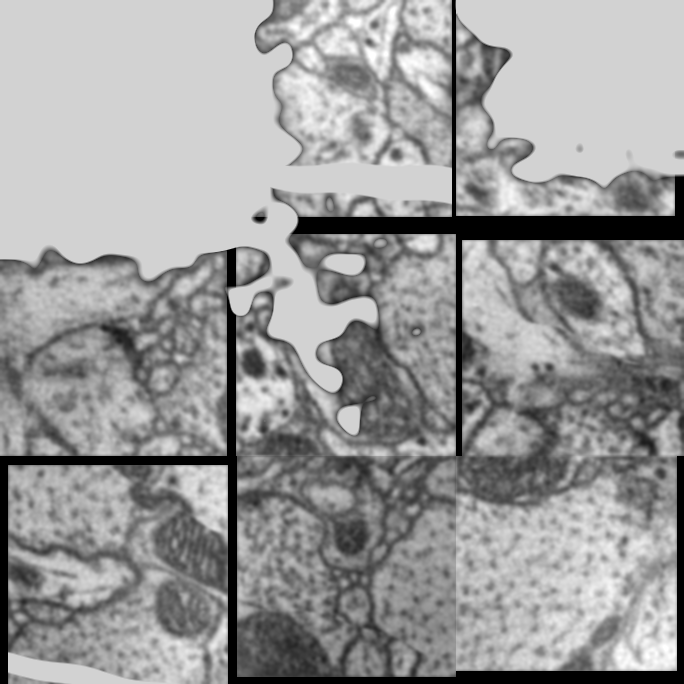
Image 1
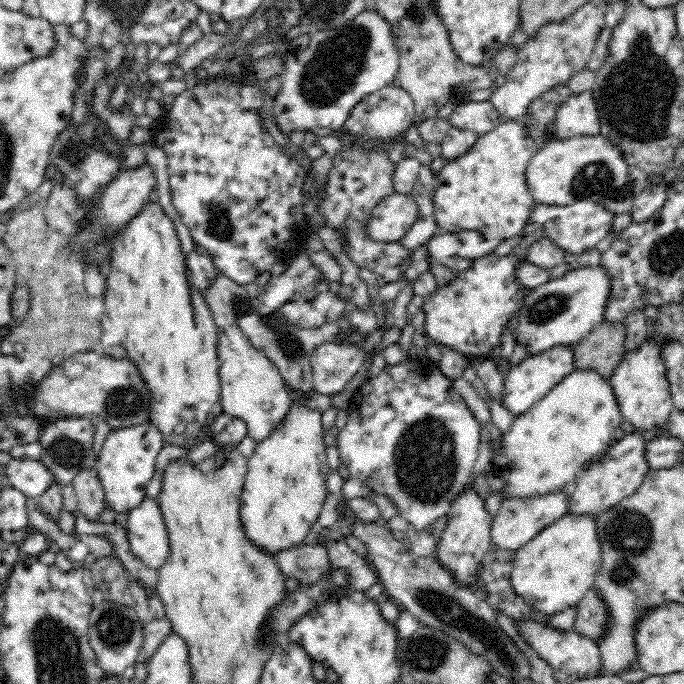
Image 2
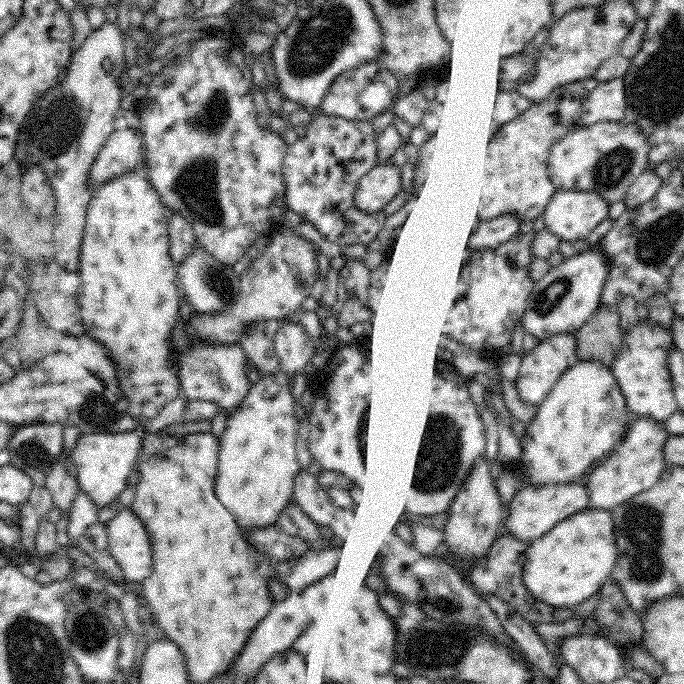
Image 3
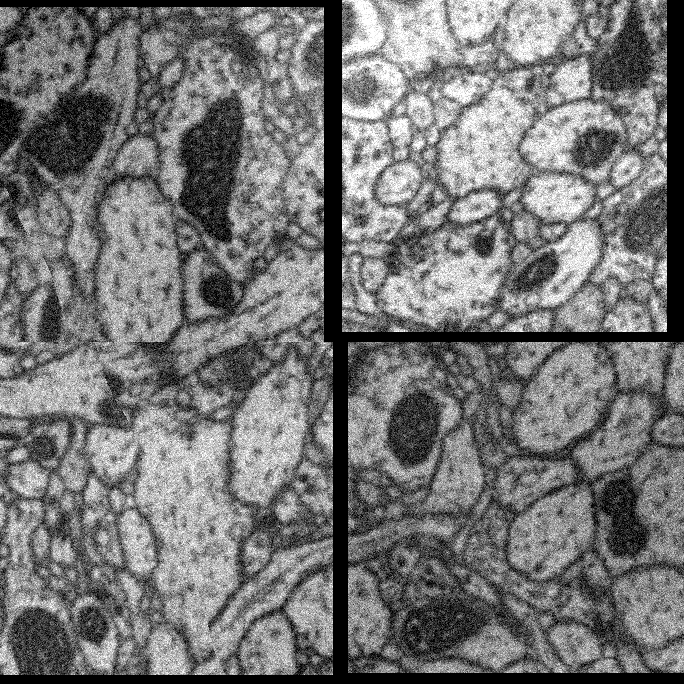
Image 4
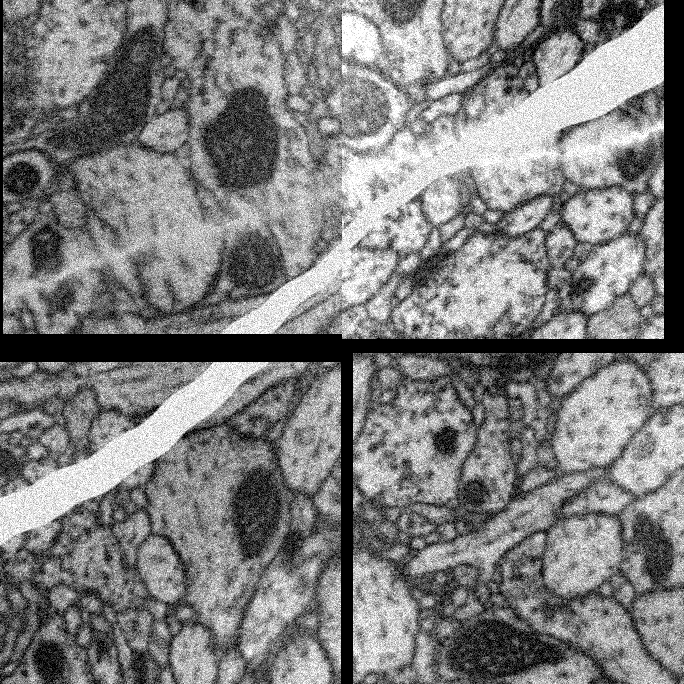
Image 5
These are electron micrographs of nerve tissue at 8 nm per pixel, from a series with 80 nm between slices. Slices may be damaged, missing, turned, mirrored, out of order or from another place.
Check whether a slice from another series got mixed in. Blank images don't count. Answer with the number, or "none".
1

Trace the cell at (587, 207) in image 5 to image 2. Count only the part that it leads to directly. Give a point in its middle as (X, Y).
(577, 224)

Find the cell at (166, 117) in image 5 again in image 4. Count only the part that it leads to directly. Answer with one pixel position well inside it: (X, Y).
(141, 154)

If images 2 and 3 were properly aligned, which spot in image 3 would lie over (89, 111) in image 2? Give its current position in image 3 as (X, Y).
(67, 89)

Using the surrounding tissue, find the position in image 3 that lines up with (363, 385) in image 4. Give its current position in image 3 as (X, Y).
(334, 389)

